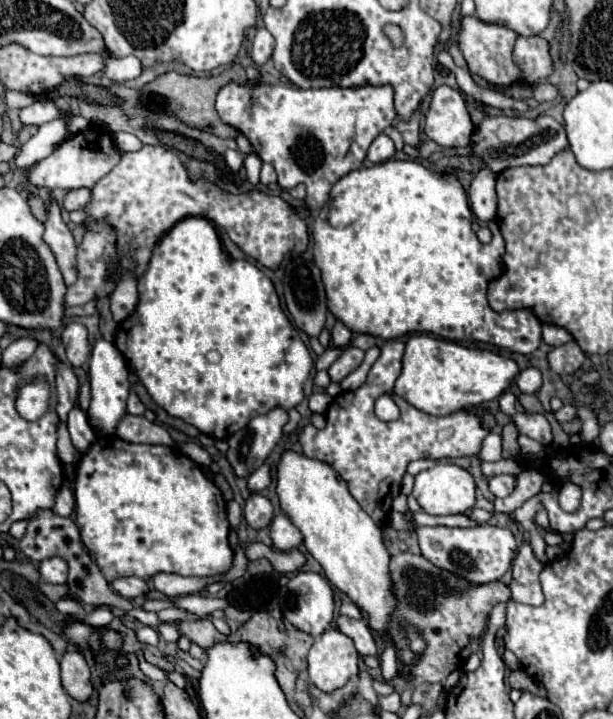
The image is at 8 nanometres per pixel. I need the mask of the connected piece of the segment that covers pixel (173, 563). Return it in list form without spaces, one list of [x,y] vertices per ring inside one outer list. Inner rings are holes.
[[[117,435],[97,437],[97,441],[79,461],[75,501],[75,523],[81,529],[83,545],[109,583],[127,575],[135,575],[149,583],[157,573],[207,577],[227,573],[233,565],[233,549],[227,541],[229,521],[221,491],[203,475],[197,463],[193,463],[189,457],[179,457],[169,447],[133,445]]]

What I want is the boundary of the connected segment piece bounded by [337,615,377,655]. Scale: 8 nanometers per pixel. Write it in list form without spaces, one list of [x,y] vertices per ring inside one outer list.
[[[345,615],[337,617],[337,629],[351,637],[355,643],[355,649],[359,651],[359,655],[375,655],[377,647],[375,647],[375,639],[371,629],[367,627],[367,623],[363,619],[351,619]]]

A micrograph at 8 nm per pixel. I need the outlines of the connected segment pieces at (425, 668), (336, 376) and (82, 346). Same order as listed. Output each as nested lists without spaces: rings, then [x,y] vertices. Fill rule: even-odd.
[[[393,555],[391,575],[395,585],[395,597],[399,601],[393,621],[393,639],[397,643],[399,659],[405,663],[413,663],[413,655],[407,649],[407,639],[399,631],[403,621],[417,625],[427,641],[427,649],[421,655],[419,665],[413,665],[413,673],[419,681],[441,683],[451,671],[459,669],[469,659],[469,655],[477,653],[479,637],[485,631],[487,617],[493,605],[499,601],[509,601],[509,587],[501,581],[493,581],[487,585],[471,585],[469,581],[431,565],[423,555]]]
[[[353,345],[345,347],[345,349],[343,349],[343,353],[339,355],[339,359],[329,367],[331,381],[339,383],[339,381],[341,381],[341,379],[345,379],[349,373],[353,373],[353,371],[361,365],[363,357],[365,357],[365,353],[363,353],[361,349],[353,347]]]
[[[67,323],[60,335],[61,341],[67,351],[67,359],[73,367],[81,367],[91,353],[89,341],[87,341],[87,329],[81,323]]]

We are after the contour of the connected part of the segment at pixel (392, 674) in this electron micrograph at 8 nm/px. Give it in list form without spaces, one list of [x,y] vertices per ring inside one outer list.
[[[385,645],[385,649],[383,649],[381,675],[383,675],[383,681],[387,681],[387,683],[397,677],[397,655],[395,655],[391,645]]]

